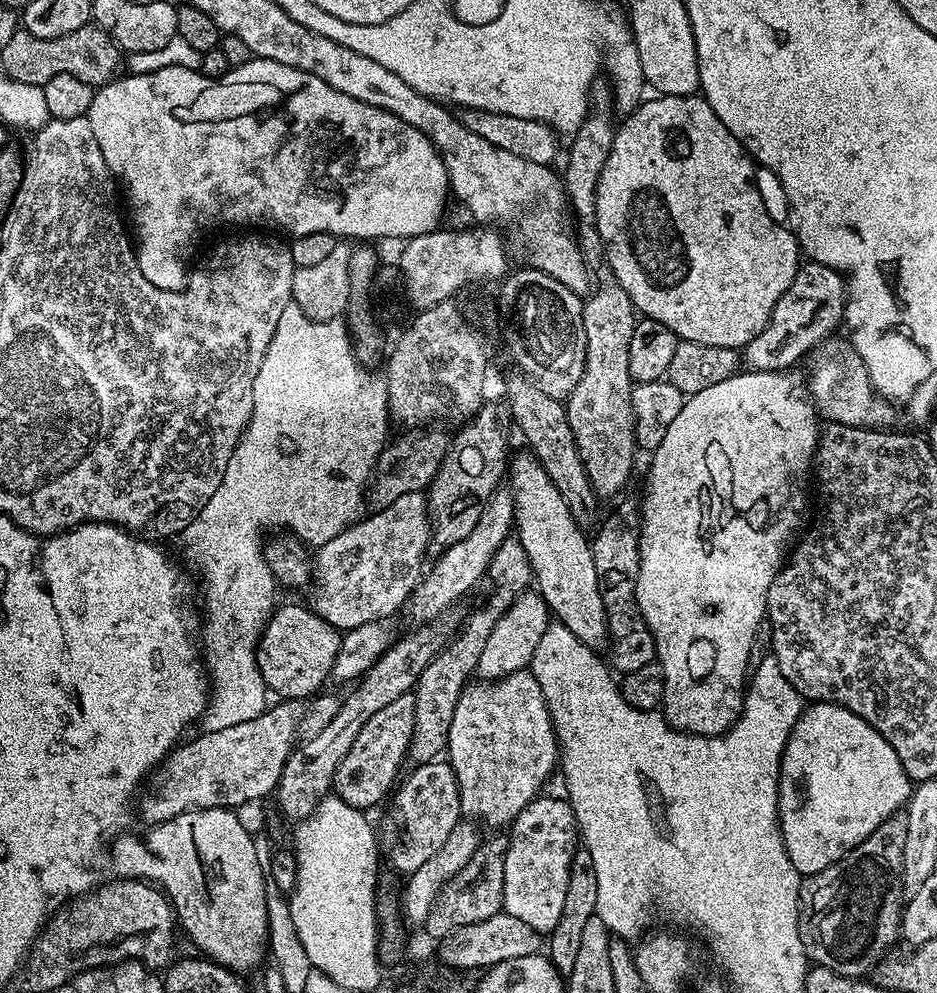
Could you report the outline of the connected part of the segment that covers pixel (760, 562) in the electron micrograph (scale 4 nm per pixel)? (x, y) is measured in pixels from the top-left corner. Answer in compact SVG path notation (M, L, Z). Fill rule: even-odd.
M741 370L735 376L726 378L726 382L718 382L706 390L698 390L698 394L685 399L682 410L678 410L678 418L674 418L674 422L670 422L670 430L666 430L666 438L662 438L660 445L651 453L648 493L642 499L640 510L640 569L636 583L636 601L646 626L652 632L656 643L656 660L664 671L662 715L679 732L691 732L693 736L719 736L728 731L739 718L746 695L746 677L749 675L747 659L750 657L750 644L754 640L758 624L766 616L768 591L785 563L790 546L797 543L805 527L804 480L796 476L796 472L804 472L807 468L809 471L813 467L822 424L818 419L816 405L806 391L805 377L796 372L798 371Z

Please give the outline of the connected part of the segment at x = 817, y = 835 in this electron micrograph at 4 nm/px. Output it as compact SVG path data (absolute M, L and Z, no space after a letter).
M809 703L792 728L790 738L784 747L784 757L780 763L780 797L778 798L780 833L784 835L784 848L788 852L790 862L798 869L801 877L812 876L816 872L834 866L834 862L838 862L850 850L857 848L866 837L874 834L874 830L878 830L878 826L882 826L882 822L886 822L886 818L901 811L907 805L908 799L912 797L913 787L913 781L909 780L898 754L894 754L894 746L890 746L890 742L886 742L886 738L882 738L882 734L878 734L878 730L870 727L862 717L846 710L841 704Z

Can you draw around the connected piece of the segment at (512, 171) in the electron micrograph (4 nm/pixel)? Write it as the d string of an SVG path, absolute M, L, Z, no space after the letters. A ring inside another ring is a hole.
M449 107L444 109L444 132L436 132L431 141L448 170L451 195L455 199L457 196L468 207L469 214L476 219L473 221L484 226L492 226L497 223L495 220L512 220L519 212L525 212L528 216L520 220L520 244L532 255L531 267L550 274L550 278L558 278L558 282L562 282L562 286L566 286L572 292L584 294L589 291L588 268L584 265L586 256L574 231L568 195L564 193L564 181L557 173L556 176L552 173L551 165L527 161L526 158L521 158L510 150L494 146L480 134L474 134L465 127Z

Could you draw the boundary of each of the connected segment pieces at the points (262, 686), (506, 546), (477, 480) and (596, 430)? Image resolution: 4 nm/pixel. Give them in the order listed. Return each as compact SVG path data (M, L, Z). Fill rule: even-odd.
M295 302L290 303L286 306L286 310L282 310L282 318L278 318L278 330L274 330L274 338L270 338L270 346L266 350L266 354L262 358L262 366L258 366L258 374L254 378L254 406L252 407L252 417L248 423L248 429L240 435L240 441L238 446L234 450L234 454L230 458L230 462L226 462L226 474L222 474L222 482L218 482L218 490L214 490L214 494L210 494L208 501L202 506L202 510L196 513L194 519L189 522L183 530L182 539L184 539L184 548L189 552L190 555L196 559L196 564L200 567L200 572L204 575L204 616L208 621L204 624L204 644L202 640L202 659L206 665L207 675L210 677L210 699L208 702L207 709L202 717L202 728L203 731L213 732L214 730L226 730L226 726L238 726L238 722L246 722L250 718L258 718L263 714L263 712L268 711L270 707L270 689L264 682L264 675L260 672L260 664L256 660L256 653L260 646L260 638L264 634L264 629L266 627L266 621L269 616L272 615L274 611L274 603L272 604L272 599L276 596L276 590L278 591L278 583L275 577L272 576L270 566L267 565L266 558L264 557L264 545L266 543L266 536L264 532L268 532L271 528L280 528L276 530L287 530L297 537L297 539L304 542L308 546L319 546L330 542L330 538L334 538L342 530L346 530L350 525L356 523L357 520L361 519L362 513L366 508L366 489L369 487L372 473L376 467L376 460L382 454L384 445L389 443L390 436L388 436L388 428L390 429L390 417L388 414L388 382L383 375L380 376L376 373L376 370L369 370L365 365L359 364L356 360L356 353L352 350L352 338L348 331L347 323L343 319L337 318L335 320L312 320L311 317L307 316L303 309L301 309Z
M514 534L498 546L488 564L486 580L492 583L492 593L469 614L459 625L458 631L448 640L440 653L428 663L426 670L416 680L414 689L414 734L410 738L407 759L413 765L435 761L448 747L450 734L450 718L454 718L454 706L458 706L458 698L475 673L476 663L482 654L482 646L486 646L486 638L490 638L490 630L502 618L502 614L516 600L521 592L527 591L533 583L532 567L526 558L526 550L522 550L522 542Z
M491 402L463 425L464 428L450 440L448 453L440 469L426 489L428 497L428 519L432 526L430 548L433 553L444 552L454 542L460 542L474 530L482 516L484 504L498 490L500 478L505 477L510 464L508 432L500 421L500 412Z
M609 282L594 292L584 300L582 314L586 334L586 358L582 378L578 378L578 384L567 396L566 407L570 430L574 434L576 447L580 450L580 461L584 464L592 491L600 498L616 495L619 497L619 492L627 486L628 479L632 476L632 463L636 460L636 452L638 453L636 423L632 409L634 382L630 378L630 334L634 334L638 316L632 307L631 298L626 294L626 290L622 290L620 284Z

